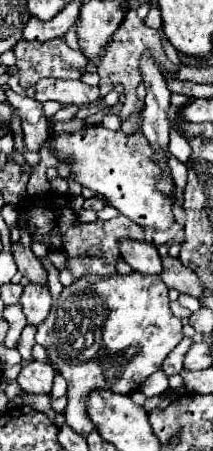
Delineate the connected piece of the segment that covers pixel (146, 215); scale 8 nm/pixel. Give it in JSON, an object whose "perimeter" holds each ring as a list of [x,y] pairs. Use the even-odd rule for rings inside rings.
{"perimeter":[[[89,125],[71,135],[61,133],[53,143],[59,159],[71,161],[71,173],[75,179],[91,189],[95,195],[103,197],[111,207],[115,207],[121,215],[129,217],[133,223],[143,229],[167,231],[175,225],[175,193],[163,195],[157,191],[157,183],[165,179],[165,171],[153,161],[153,149],[149,141],[145,141],[143,133],[135,133],[133,137],[125,137],[121,131],[105,129],[103,125]]]}

